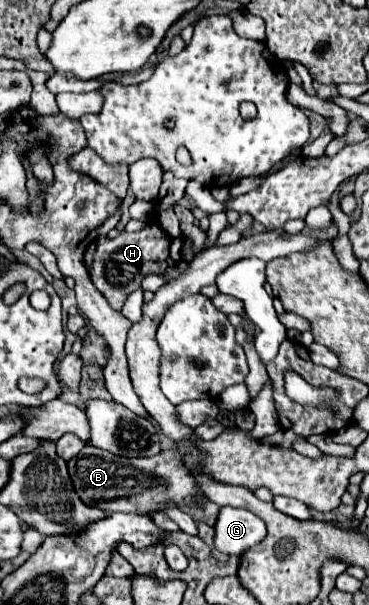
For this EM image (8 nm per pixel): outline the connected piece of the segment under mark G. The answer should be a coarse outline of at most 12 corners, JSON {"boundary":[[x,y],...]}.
{"boundary":[[222,507],[214,547],[244,555],[266,537],[248,509]]}

